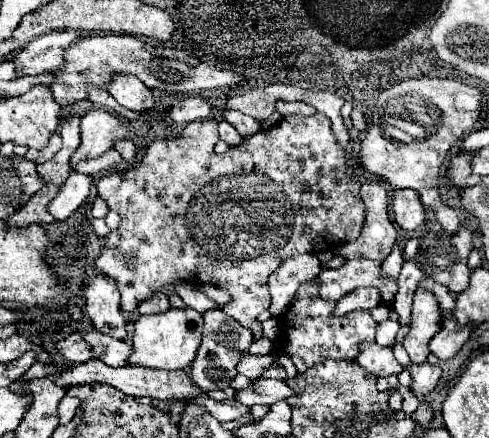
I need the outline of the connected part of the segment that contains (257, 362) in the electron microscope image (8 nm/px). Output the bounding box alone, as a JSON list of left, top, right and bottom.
[237,355,274,379]

